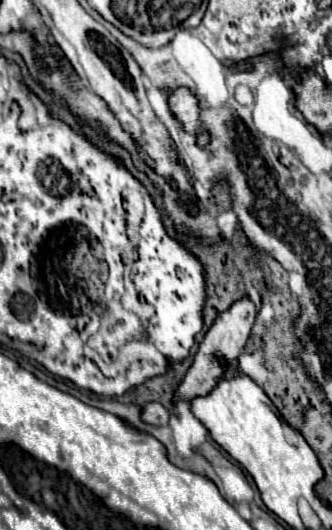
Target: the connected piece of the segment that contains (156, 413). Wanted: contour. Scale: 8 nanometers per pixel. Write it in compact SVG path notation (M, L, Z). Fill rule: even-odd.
M146 403L142 407L142 421L148 425L166 425L170 419L170 411L166 407L162 407L160 403Z

